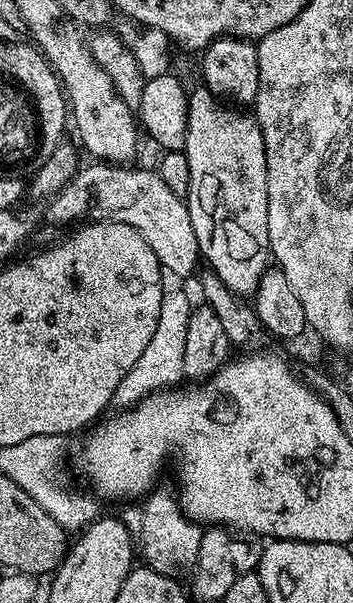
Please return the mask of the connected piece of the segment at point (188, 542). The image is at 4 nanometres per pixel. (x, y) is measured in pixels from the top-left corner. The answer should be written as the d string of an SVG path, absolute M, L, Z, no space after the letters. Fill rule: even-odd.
M163 486L153 489L141 501L142 504L142 529L136 532L136 540L140 545L140 556L144 559L145 567L156 570L165 576L186 578L193 573L198 565L200 554L200 538L204 531L203 525L189 520L182 505L178 503L177 495Z

